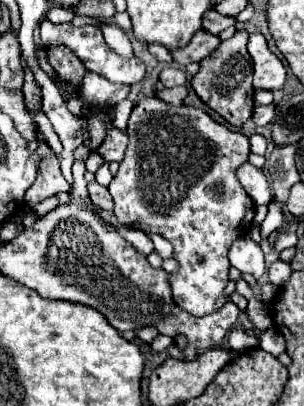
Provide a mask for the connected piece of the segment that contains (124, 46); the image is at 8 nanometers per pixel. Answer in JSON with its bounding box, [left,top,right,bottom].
[101,24,133,58]

